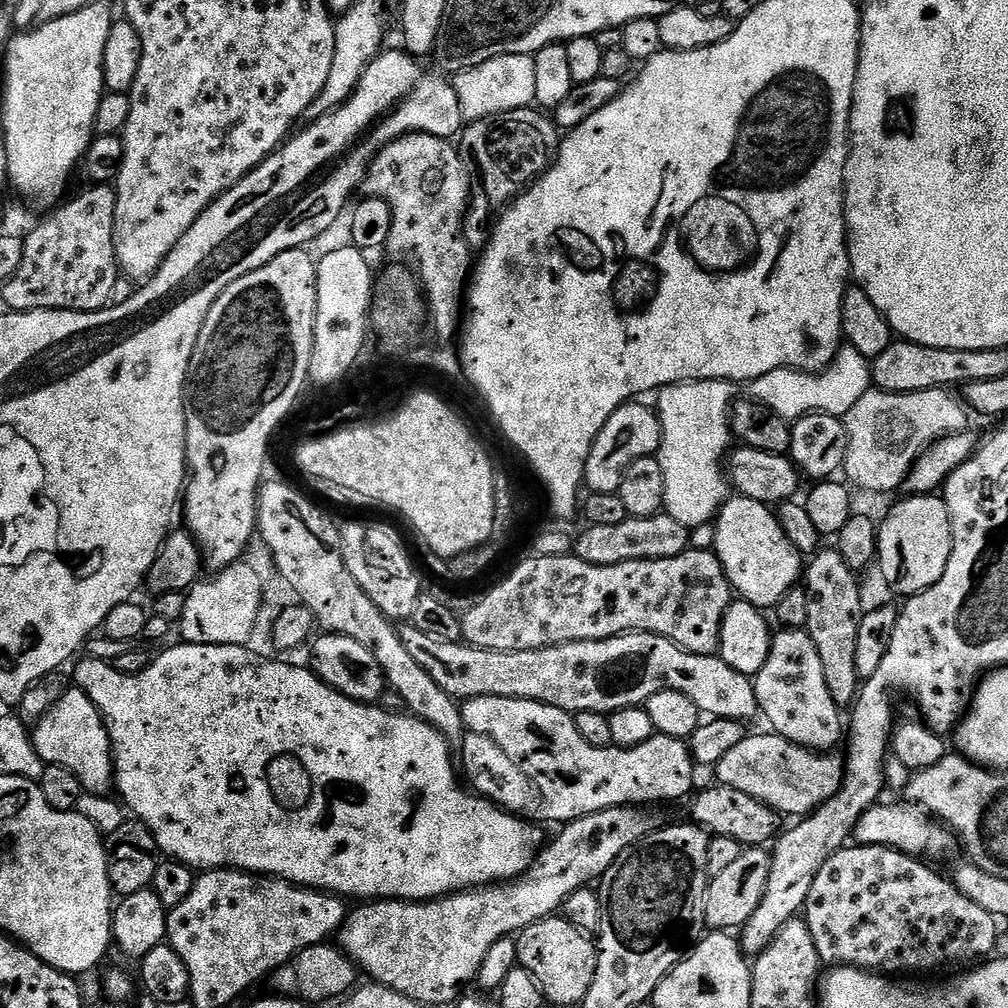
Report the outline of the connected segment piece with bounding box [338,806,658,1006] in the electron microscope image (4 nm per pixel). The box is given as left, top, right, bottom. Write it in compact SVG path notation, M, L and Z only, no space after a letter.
M625 806L571 820L559 829L561 832L549 844L547 841L541 847L531 868L514 880L441 896L438 900L409 902L379 899L361 903L356 906L360 908L353 907L349 911L348 919L338 933L339 947L348 953L352 963L363 975L364 972L368 975L365 977L377 984L390 986L390 990L398 990L398 994L406 994L406 998L414 998L426 1006L459 1001L465 991L464 984L471 980L473 983L479 977L482 962L486 954L490 954L490 946L494 946L494 942L515 937L526 930L526 926L534 926L534 922L557 915L570 894L595 885L603 878L622 850L630 850L630 846L657 831L658 823L648 812L651 811L640 806Z

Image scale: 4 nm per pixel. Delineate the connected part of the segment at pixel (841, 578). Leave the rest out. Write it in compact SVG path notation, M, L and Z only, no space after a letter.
M832 546L821 547L806 564L806 587L810 598L806 631L814 646L818 646L822 674L826 674L826 690L830 690L830 698L841 706L851 705L862 687L856 665L858 626L862 626L866 611L864 596L860 593L860 579L856 571L846 566L846 558L842 558L842 554Z

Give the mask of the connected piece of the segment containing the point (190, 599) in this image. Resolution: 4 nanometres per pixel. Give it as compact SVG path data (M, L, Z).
M237 562L224 568L218 573L209 575L207 578L201 578L188 589L186 593L186 610L182 610L182 618L178 622L178 636L180 632L179 639L186 644L242 644L247 645L249 643L248 639L256 632L256 623L260 620L260 607L264 604L264 584L260 581L260 576L251 568L250 565L244 564L245 562Z

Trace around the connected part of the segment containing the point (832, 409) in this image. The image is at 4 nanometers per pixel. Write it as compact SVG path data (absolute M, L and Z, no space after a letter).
M841 347L830 367L822 372L799 372L797 368L779 368L762 374L762 378L751 381L751 399L767 404L783 420L795 422L812 412L825 412L831 416L847 417L848 411L873 387L872 365L858 350Z

